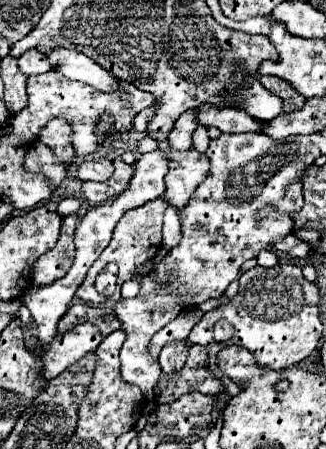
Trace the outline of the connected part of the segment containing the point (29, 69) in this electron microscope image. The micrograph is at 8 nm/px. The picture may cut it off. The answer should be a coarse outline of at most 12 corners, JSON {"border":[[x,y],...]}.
{"border":[[26,51],[18,57],[24,75],[50,71],[42,51]]}

